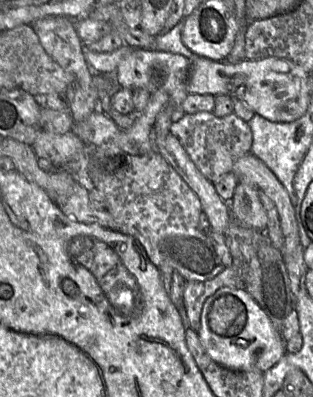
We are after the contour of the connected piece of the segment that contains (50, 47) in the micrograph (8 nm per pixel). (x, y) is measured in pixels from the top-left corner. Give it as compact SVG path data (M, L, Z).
M44 17L31 23L45 51L63 68L68 79L65 91L69 102L69 111L75 122L86 119L98 109L98 91L93 83L91 68L85 62L82 53L83 42L78 37L73 23L66 17Z

